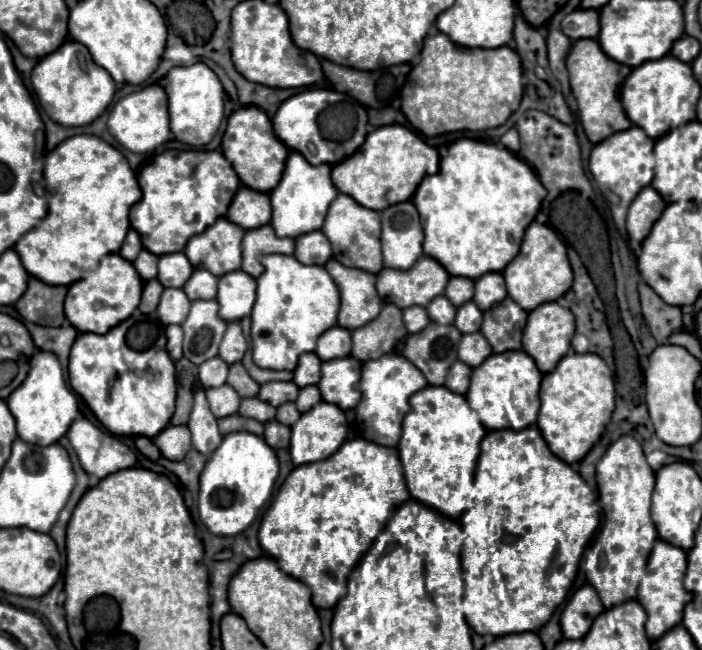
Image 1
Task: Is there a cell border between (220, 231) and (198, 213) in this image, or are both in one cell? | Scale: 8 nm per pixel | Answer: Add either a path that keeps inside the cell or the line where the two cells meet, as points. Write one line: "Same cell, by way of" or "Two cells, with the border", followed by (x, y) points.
Two cells, with the border (183, 252), (192, 237), (199, 236), (210, 225), (213, 225), (213, 222), (225, 216)

